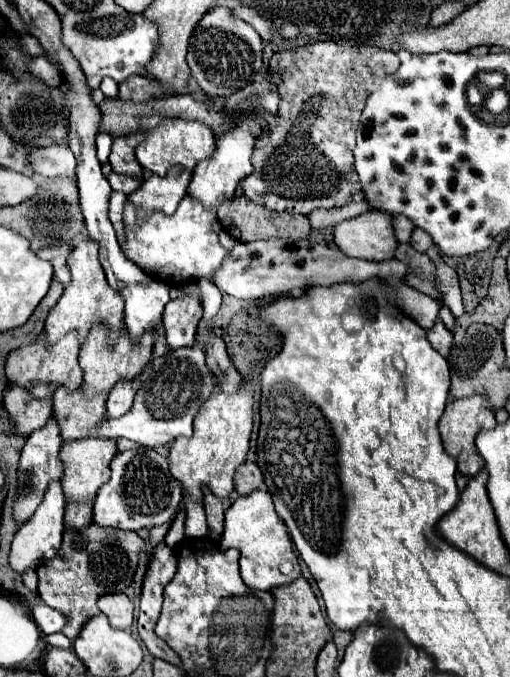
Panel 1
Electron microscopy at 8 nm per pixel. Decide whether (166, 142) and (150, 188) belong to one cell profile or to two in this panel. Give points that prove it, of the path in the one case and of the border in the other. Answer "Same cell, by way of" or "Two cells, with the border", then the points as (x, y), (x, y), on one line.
Two cells, with the border (147, 173), (164, 177), (164, 174), (167, 174), (167, 171), (175, 165), (192, 172)

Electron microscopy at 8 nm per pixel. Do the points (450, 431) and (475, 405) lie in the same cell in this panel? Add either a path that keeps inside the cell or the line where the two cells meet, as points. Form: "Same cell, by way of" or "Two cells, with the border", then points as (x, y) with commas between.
Same cell, by way of (464, 422)

